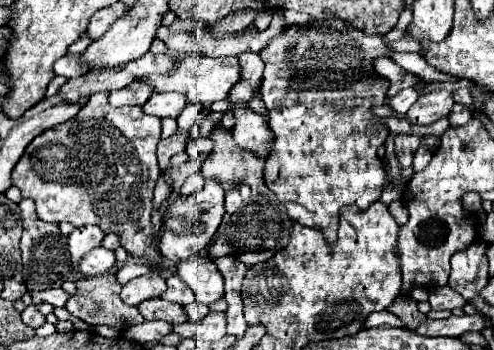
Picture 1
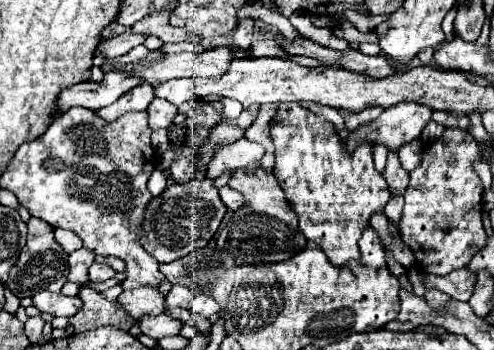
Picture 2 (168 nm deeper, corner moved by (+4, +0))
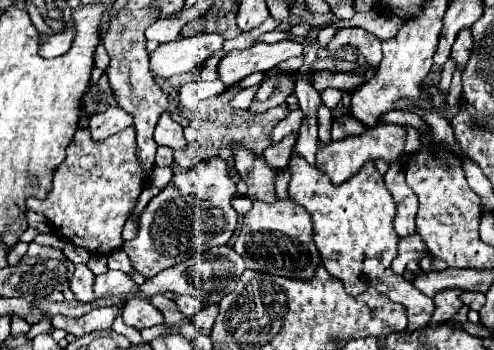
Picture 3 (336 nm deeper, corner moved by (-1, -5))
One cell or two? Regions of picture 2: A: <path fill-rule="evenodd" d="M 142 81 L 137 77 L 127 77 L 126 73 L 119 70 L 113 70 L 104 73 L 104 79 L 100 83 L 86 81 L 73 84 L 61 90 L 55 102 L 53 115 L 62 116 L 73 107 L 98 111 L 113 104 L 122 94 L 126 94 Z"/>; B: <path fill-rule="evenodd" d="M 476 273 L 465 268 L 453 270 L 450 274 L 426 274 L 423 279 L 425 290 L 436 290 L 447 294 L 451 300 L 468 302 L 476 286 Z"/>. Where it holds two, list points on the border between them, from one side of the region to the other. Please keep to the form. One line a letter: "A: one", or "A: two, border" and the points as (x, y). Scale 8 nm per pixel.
A: one
B: one

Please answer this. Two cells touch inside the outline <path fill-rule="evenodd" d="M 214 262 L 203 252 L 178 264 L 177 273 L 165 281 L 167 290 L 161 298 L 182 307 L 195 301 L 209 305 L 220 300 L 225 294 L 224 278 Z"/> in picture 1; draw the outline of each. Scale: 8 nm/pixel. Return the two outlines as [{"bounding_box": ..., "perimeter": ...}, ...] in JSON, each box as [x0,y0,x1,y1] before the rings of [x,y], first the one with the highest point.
[{"bounding_box":[177,252,225,305],"perimeter":[[[206,252],[189,258],[177,267],[177,274],[194,291],[196,301],[209,305],[225,294],[224,278]]]},{"bounding_box":[161,273,196,307],"perimeter":[[[174,273],[166,281],[167,290],[161,297],[164,301],[174,302],[182,307],[189,306],[192,302],[196,301],[194,291],[191,290],[190,286],[186,285],[186,282]]]}]

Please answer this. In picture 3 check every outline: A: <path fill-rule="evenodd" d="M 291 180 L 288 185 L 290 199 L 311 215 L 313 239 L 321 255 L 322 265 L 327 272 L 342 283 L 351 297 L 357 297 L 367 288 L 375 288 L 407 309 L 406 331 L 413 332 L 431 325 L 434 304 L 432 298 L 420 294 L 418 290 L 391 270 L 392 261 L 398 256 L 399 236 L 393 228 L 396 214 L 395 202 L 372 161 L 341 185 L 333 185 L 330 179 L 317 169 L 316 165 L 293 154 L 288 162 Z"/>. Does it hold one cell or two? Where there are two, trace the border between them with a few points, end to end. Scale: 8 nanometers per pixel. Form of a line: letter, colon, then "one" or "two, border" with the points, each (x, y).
A: one

